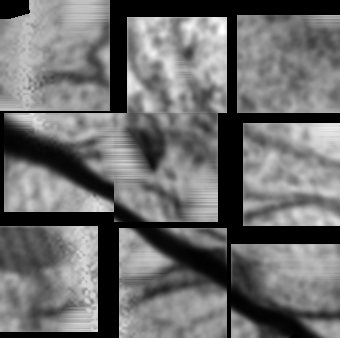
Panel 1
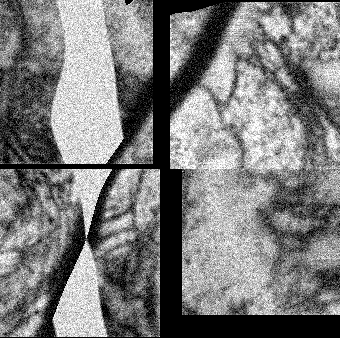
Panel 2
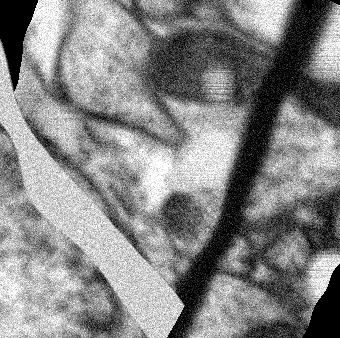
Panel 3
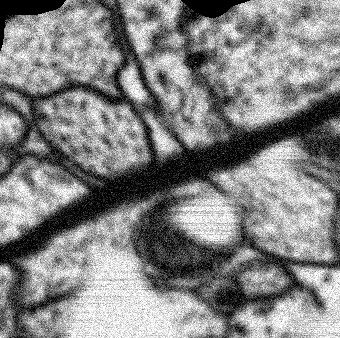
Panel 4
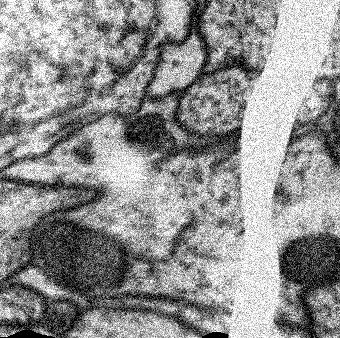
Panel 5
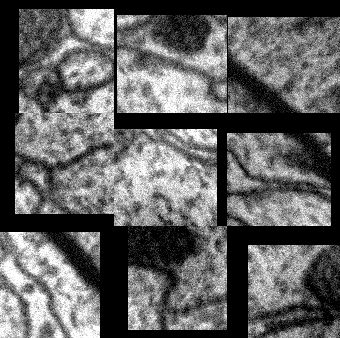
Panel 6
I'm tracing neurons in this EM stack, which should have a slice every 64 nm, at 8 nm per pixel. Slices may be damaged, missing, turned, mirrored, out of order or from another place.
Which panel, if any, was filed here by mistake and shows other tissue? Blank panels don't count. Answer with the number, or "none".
2

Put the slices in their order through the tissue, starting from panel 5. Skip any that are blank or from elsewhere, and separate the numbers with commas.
5, 3, 1, 6, 4

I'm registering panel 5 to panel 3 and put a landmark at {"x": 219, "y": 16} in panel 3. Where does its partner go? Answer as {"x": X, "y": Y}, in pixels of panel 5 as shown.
{"x": 83, "y": 309}

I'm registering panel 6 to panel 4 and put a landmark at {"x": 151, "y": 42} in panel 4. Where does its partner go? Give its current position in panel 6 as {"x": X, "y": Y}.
{"x": 29, "y": 238}

